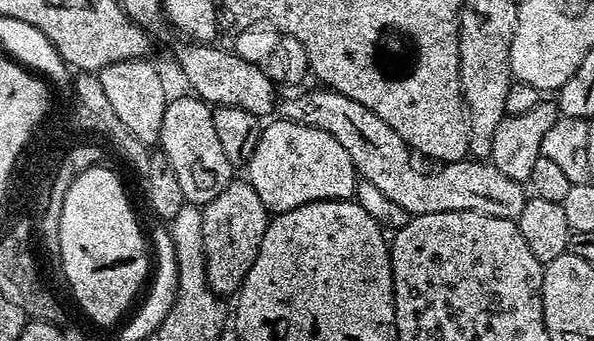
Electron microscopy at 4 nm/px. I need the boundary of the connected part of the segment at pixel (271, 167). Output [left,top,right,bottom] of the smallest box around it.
[245,121,357,214]

